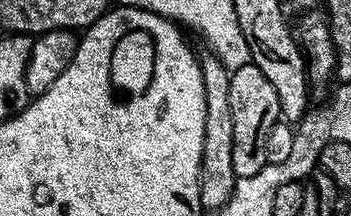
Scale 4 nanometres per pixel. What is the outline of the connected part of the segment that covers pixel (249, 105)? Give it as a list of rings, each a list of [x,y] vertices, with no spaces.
[[[253,63],[233,70],[230,75],[228,99],[232,103],[232,171],[235,178],[256,175],[267,165],[266,143],[268,131],[279,124],[282,112],[280,99],[276,99],[276,91],[272,83],[264,76],[264,71]]]

